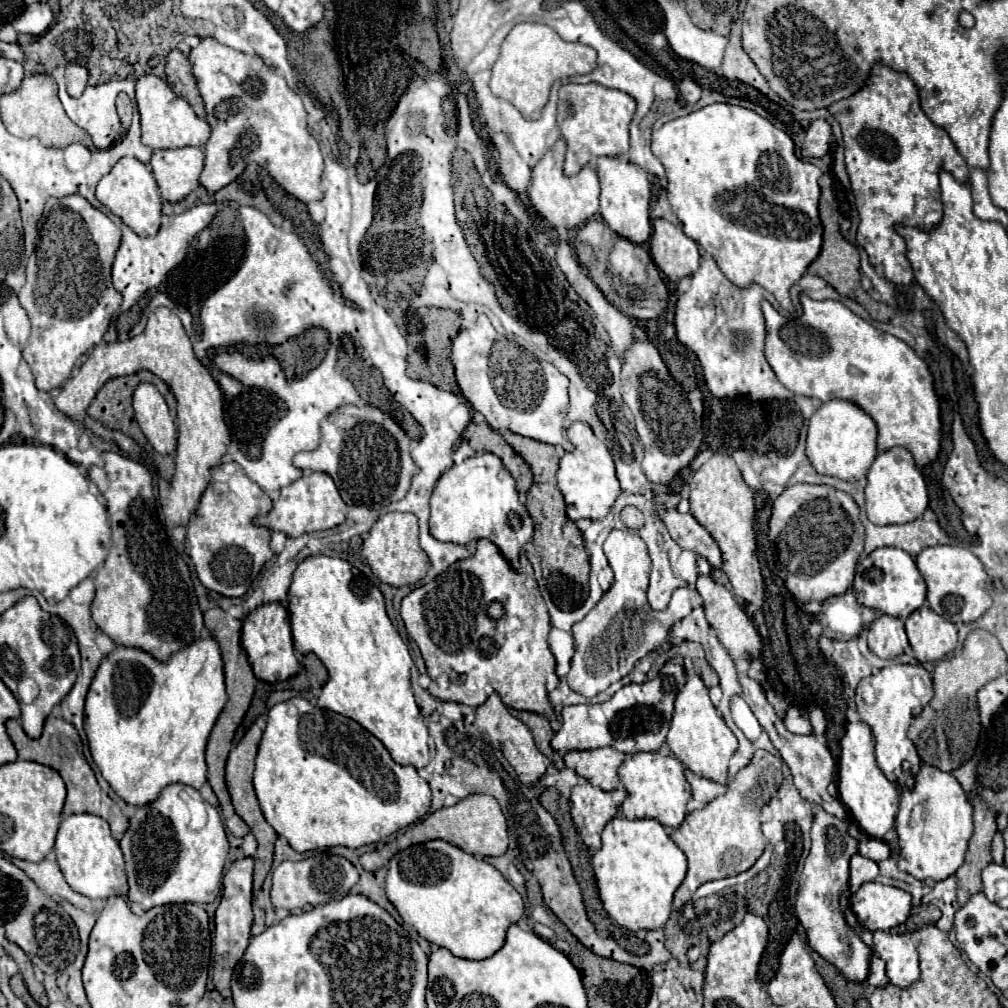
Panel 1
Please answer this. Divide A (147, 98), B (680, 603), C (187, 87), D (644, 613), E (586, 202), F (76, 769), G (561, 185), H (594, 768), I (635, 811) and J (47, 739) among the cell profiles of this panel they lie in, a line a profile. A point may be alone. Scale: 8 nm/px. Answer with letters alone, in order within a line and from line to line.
A
B D
C
E G
F J
H
I

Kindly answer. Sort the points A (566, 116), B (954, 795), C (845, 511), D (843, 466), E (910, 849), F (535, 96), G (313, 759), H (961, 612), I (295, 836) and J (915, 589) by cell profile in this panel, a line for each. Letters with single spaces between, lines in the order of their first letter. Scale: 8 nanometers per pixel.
A
B E
C
D
F
G I
H
J

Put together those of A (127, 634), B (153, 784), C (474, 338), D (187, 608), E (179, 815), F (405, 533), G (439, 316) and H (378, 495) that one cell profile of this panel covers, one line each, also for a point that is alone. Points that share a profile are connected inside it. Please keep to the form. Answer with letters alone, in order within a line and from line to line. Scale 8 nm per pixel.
A D
B
C
E
F
G
H

